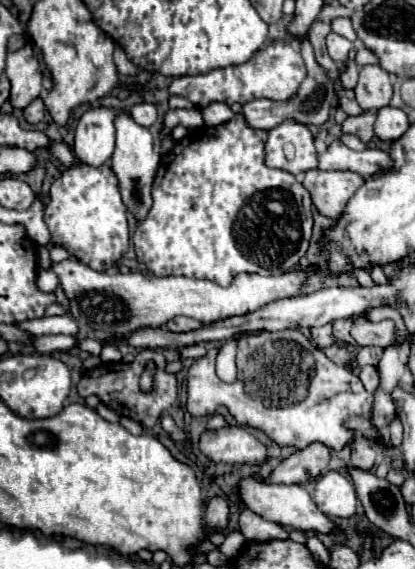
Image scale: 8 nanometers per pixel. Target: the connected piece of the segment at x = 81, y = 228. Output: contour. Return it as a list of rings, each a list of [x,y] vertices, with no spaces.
[[[108,163],[100,167],[78,165],[62,171],[60,179],[50,187],[50,203],[46,205],[44,221],[50,229],[52,243],[66,247],[78,261],[94,271],[112,269],[130,243],[126,207],[120,199],[116,173],[112,173]]]

